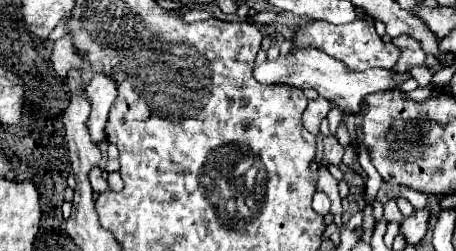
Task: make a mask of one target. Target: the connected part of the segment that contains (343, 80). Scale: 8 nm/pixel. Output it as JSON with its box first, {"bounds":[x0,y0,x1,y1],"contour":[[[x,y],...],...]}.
{"bounds":[254,49,412,113],"contour":[[[302,49],[296,53],[288,53],[286,57],[278,57],[276,61],[264,61],[262,65],[258,65],[254,69],[254,77],[256,81],[264,83],[264,85],[276,85],[276,83],[286,83],[286,85],[294,85],[298,89],[306,89],[312,87],[316,89],[324,99],[336,103],[340,109],[356,113],[356,109],[360,109],[360,101],[374,91],[384,91],[384,89],[396,89],[400,83],[406,83],[408,79],[412,79],[410,73],[398,73],[392,69],[382,69],[382,67],[374,67],[368,71],[352,71],[348,69],[344,63],[332,59],[330,55],[322,53],[322,51],[314,51],[314,49]]]}

